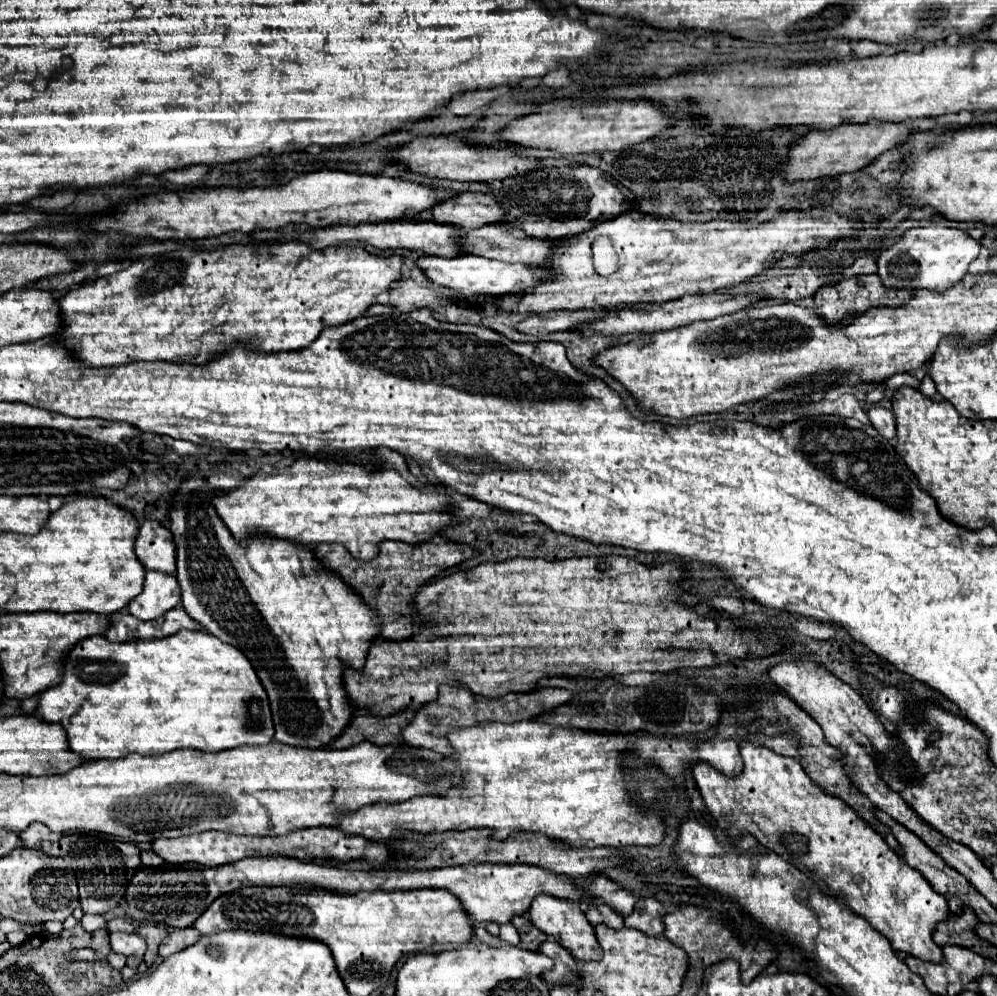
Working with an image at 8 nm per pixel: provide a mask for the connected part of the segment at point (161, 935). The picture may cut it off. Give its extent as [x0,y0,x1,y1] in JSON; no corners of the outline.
[137,925,167,967]

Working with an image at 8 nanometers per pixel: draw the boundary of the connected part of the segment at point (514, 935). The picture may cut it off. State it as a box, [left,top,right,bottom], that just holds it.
[499,923,519,945]

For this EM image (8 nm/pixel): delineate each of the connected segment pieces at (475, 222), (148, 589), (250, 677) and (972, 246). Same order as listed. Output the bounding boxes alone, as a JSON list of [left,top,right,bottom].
[[415,193,501,229],[127,571,181,621],[35,631,273,759],[877,225,981,291]]

